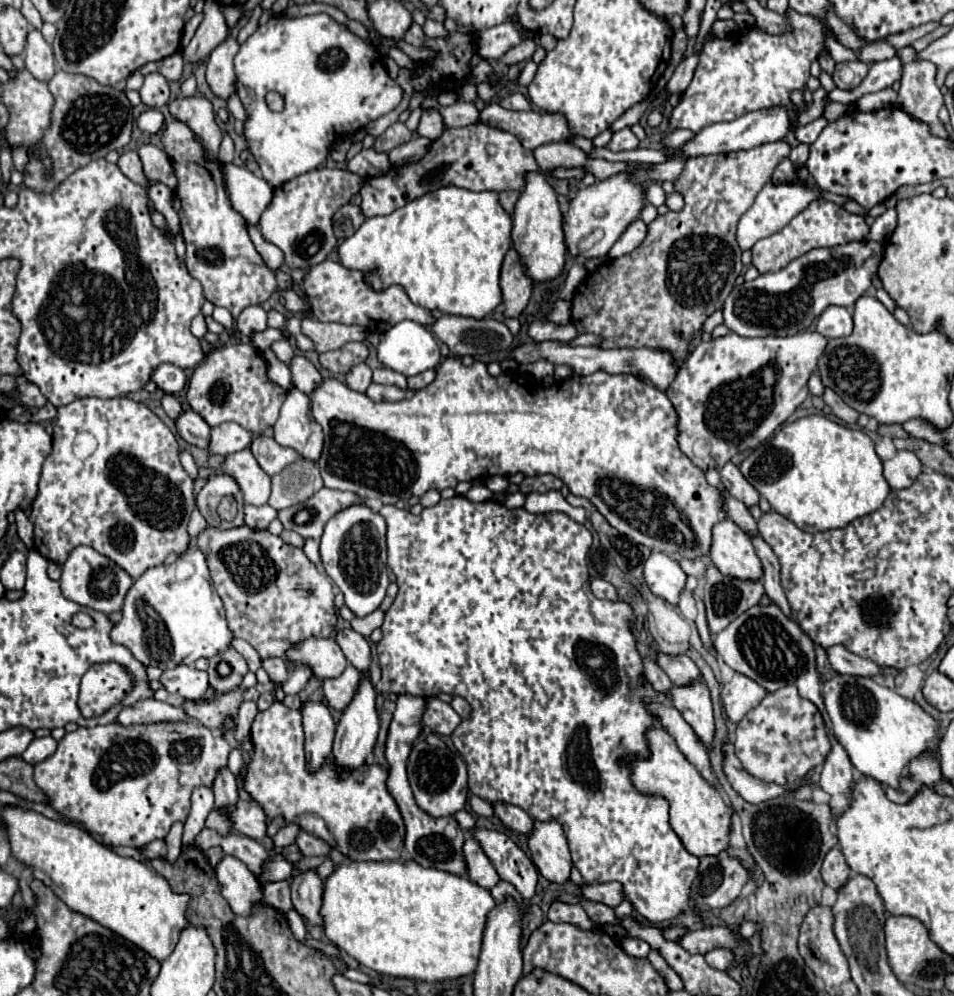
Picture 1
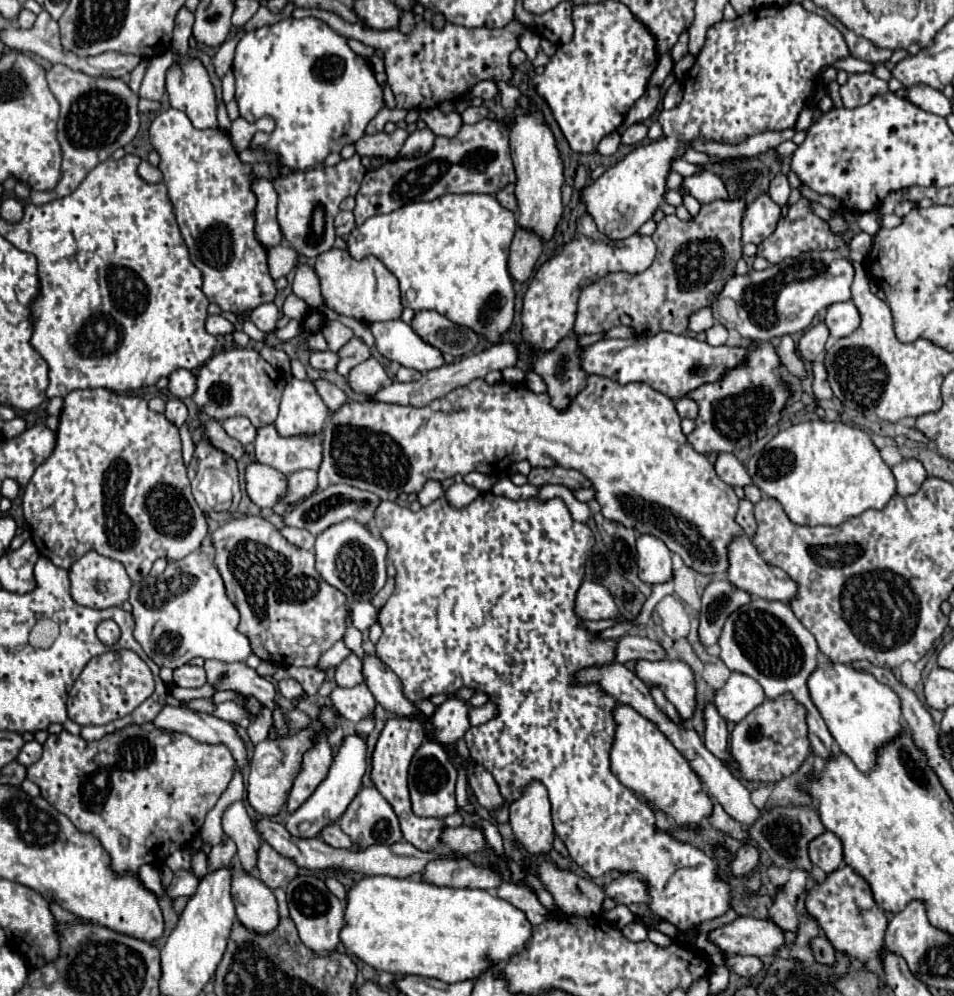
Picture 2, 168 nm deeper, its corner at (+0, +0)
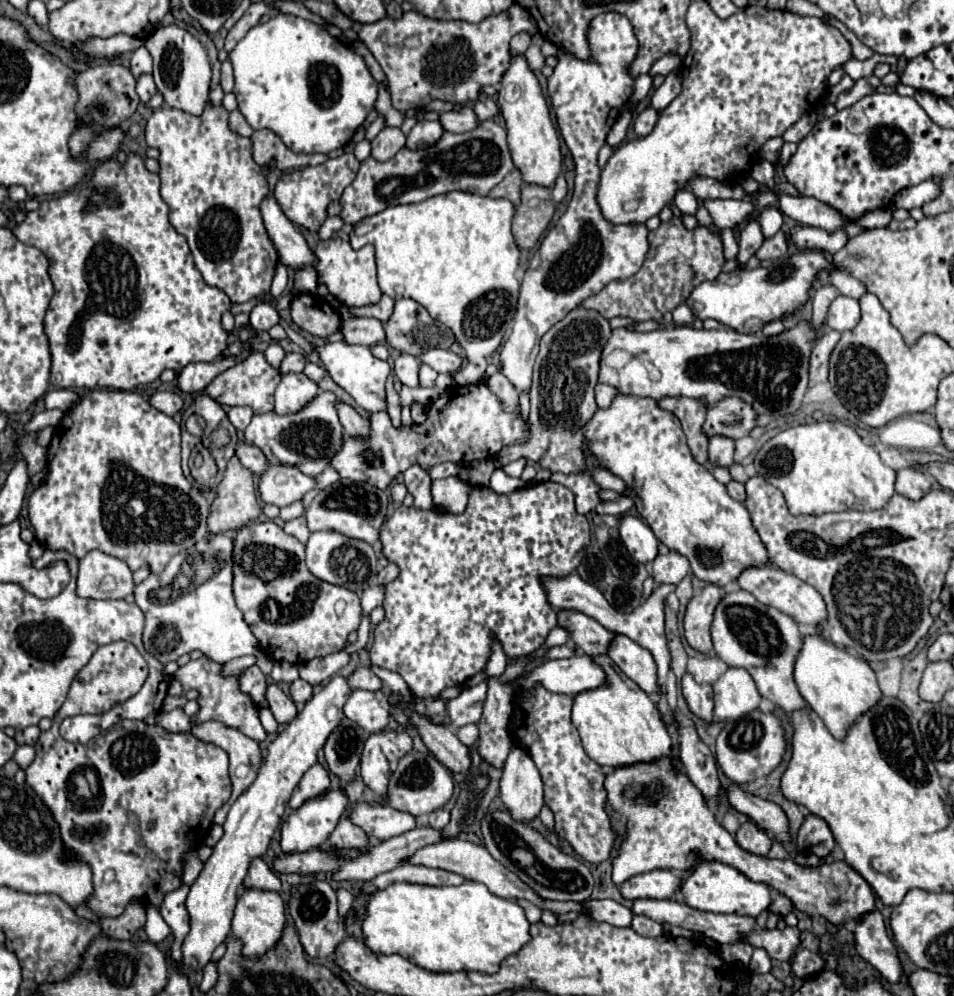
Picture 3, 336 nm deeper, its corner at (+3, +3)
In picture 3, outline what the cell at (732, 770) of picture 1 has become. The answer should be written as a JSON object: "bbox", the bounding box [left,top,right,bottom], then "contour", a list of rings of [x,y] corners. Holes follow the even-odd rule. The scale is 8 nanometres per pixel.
{"bbox":[682,672,712,722],"contour":[[[690,672],[682,676],[682,694],[690,706],[690,710],[704,718],[706,722],[712,720],[712,686],[710,684],[698,684]]]}

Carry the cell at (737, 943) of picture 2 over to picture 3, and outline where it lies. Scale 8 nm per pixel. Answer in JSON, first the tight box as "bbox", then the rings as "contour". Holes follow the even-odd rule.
{"bbox":[746,926,800,960],"contour":[[[794,926],[786,928],[774,928],[774,930],[756,930],[750,936],[746,936],[746,942],[758,948],[766,948],[770,958],[776,960],[792,960],[792,956],[800,948],[800,930]]]}

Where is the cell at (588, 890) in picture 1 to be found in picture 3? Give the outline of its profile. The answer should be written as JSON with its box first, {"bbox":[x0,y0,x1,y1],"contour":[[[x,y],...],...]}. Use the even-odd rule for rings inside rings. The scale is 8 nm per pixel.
{"bbox":[620,870,682,900],"contour":[[[652,870],[644,874],[636,874],[620,884],[620,894],[626,900],[636,898],[654,898],[654,900],[670,900],[682,886],[682,878],[674,876],[670,870]]]}

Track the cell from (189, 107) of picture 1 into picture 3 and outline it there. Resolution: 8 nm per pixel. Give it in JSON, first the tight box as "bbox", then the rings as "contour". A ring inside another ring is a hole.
{"bbox":[146,24,210,116],"contour":[[[160,24],[154,28],[154,32],[146,38],[148,52],[154,60],[154,82],[156,88],[164,94],[164,100],[172,108],[180,108],[188,114],[198,116],[206,102],[210,92],[210,62],[206,56],[204,46],[184,28],[178,24]]]}

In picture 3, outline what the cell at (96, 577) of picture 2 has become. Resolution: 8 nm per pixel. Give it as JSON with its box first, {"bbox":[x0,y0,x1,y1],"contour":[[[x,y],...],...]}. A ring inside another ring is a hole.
{"bbox":[78,550,134,598],"contour":[[[100,550],[88,552],[80,560],[78,594],[82,598],[126,598],[134,592],[134,580],[130,568]],[[104,580],[104,592],[102,592]]]}

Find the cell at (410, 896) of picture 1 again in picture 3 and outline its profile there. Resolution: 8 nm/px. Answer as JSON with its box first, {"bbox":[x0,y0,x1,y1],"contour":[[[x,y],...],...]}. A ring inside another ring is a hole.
{"bbox":[362,880,530,974],"contour":[[[466,880],[460,886],[420,886],[420,884],[390,884],[384,890],[372,894],[366,906],[366,918],[362,922],[364,940],[374,952],[400,954],[402,958],[414,962],[416,966],[430,972],[482,972],[496,974],[502,960],[516,954],[524,944],[530,942],[530,922],[524,910],[506,898],[490,894],[490,890],[480,884]]]}

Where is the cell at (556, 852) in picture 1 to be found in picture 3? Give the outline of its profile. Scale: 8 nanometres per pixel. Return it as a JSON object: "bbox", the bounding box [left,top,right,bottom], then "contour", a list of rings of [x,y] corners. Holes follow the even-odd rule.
{"bbox":[500,744,544,822],"contour":[[[514,744],[502,768],[500,798],[514,820],[530,822],[544,806],[542,780],[530,754]]]}

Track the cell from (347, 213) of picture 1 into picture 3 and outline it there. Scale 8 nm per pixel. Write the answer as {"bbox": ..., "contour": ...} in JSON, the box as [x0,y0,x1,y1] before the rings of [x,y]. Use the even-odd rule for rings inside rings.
{"bbox":[318,216,342,240],"contour":[[[332,216],[332,218],[326,218],[326,222],[320,226],[320,230],[318,230],[318,236],[322,238],[322,240],[328,240],[328,238],[332,238],[340,228],[342,228],[342,220],[338,218],[338,216]]]}

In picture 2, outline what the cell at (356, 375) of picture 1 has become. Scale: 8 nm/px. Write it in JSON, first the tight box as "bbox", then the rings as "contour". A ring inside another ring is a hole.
{"bbox":[337,337,371,377],"contour":[[[353,337],[347,345],[343,345],[337,355],[339,355],[337,373],[341,373],[343,377],[347,377],[353,367],[357,367],[359,363],[363,363],[363,361],[367,361],[371,357],[369,347],[365,343],[361,343],[357,337]]]}

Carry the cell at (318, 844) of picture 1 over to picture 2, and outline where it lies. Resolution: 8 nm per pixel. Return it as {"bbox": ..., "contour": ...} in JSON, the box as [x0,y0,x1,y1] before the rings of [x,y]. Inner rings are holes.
{"bbox":[317,823,351,849],"contour":[[[331,823],[327,825],[319,835],[317,839],[321,839],[323,843],[335,847],[335,849],[351,849],[351,841],[347,839],[347,835],[343,835],[343,831],[339,831],[339,825],[337,823]]]}

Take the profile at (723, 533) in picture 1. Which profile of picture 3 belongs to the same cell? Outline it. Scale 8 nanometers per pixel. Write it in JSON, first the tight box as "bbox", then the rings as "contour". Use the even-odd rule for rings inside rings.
{"bbox":[738,566,828,626],"contour":[[[760,566],[760,568],[748,568],[742,572],[742,576],[738,578],[738,586],[746,592],[750,592],[758,602],[766,604],[766,606],[774,606],[780,612],[788,614],[790,618],[794,618],[798,624],[802,626],[818,626],[820,622],[824,622],[828,618],[826,612],[826,604],[822,600],[822,596],[806,582],[802,582],[800,578],[776,568],[776,566]]]}

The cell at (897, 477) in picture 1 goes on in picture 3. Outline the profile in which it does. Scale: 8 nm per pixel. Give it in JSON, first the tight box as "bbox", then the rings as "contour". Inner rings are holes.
{"bbox":[896,468,932,500],"contour":[[[902,468],[898,470],[898,478],[896,478],[896,492],[910,498],[910,500],[920,500],[922,496],[928,494],[928,490],[932,488],[932,480],[916,470],[916,468]]]}

